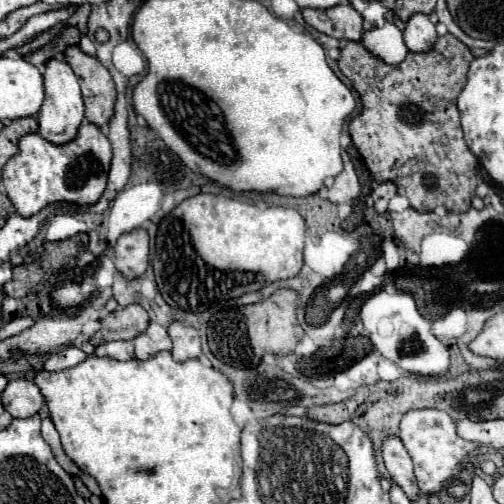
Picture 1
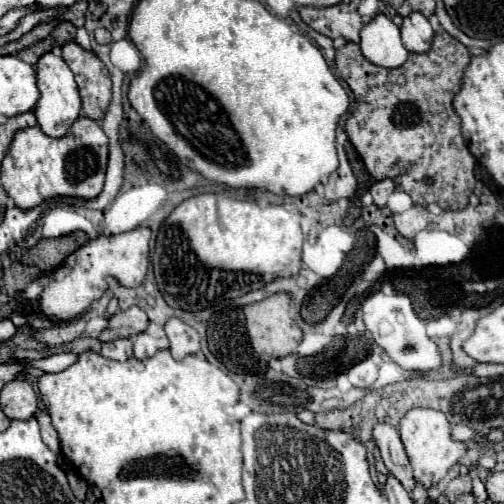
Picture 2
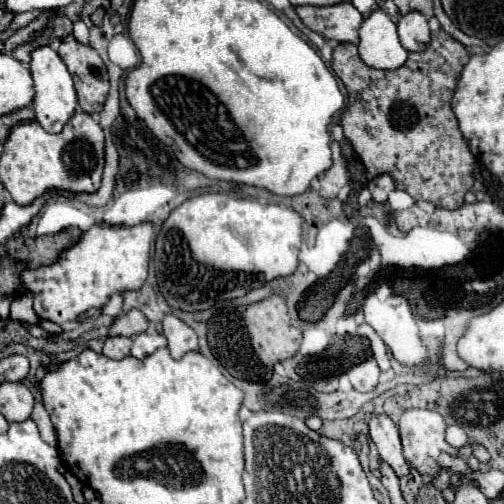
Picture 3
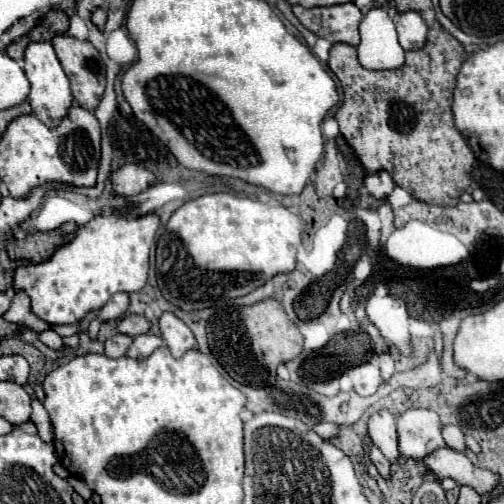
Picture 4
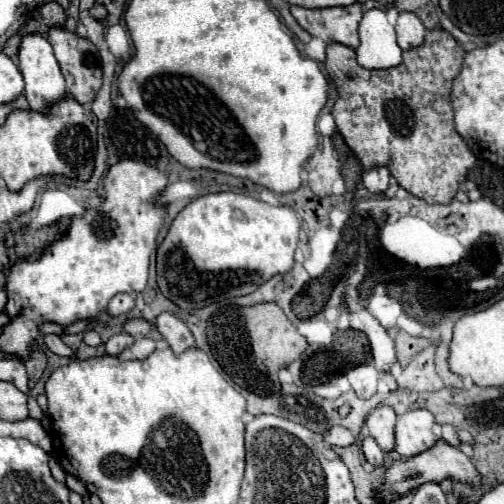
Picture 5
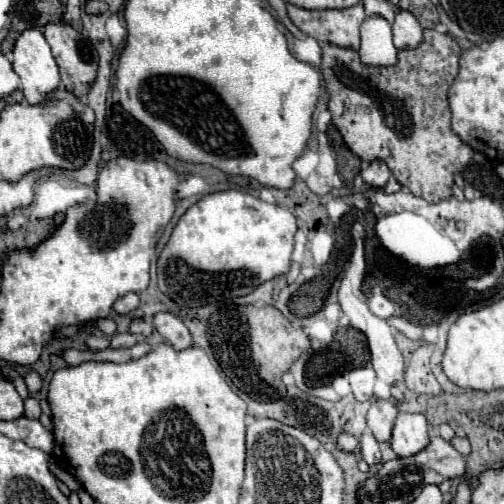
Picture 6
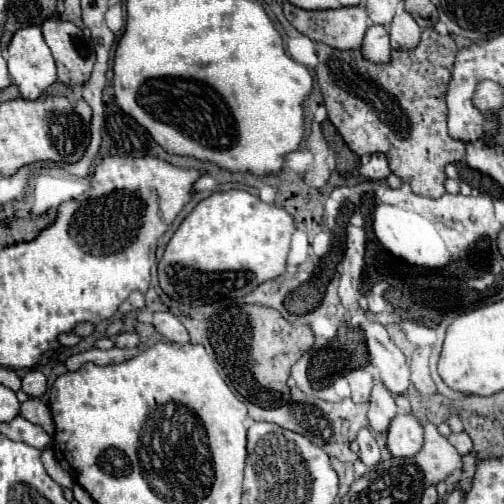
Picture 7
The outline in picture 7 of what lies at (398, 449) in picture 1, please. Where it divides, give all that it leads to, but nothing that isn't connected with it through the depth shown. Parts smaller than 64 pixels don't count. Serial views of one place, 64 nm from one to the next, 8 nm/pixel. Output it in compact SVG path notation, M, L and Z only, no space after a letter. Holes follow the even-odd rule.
M376 384L372 390L372 396L370 396L370 410L368 410L370 428L380 434L386 434L388 424L392 422L394 416L396 416L394 398L390 396L390 392L384 386Z

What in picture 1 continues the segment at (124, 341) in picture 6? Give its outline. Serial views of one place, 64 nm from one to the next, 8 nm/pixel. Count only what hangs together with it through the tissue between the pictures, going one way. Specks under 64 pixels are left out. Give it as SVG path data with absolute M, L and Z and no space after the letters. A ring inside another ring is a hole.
M116 340L116 342L106 342L106 344L96 346L94 354L96 356L110 356L116 360L132 360L134 358L134 346L132 346L132 342Z

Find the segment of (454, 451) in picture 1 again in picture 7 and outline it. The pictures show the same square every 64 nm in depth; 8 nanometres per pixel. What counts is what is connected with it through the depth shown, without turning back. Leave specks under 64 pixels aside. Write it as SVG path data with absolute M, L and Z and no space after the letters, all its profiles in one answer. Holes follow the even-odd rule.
M398 414L388 428L388 450L392 456L414 456L424 444L424 428L412 414Z

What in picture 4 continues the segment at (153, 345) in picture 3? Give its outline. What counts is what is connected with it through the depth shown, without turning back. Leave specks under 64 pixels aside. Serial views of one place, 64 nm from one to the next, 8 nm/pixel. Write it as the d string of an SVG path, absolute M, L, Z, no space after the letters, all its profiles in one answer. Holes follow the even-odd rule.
M142 334L134 338L134 344L128 350L130 358L148 358L156 348L160 348L164 344L164 340L160 336L154 334Z

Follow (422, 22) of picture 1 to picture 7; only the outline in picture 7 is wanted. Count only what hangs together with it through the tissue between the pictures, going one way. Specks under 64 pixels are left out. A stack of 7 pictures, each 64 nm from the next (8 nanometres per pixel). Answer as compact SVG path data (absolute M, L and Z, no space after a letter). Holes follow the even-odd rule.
M398 12L390 24L390 42L392 48L400 48L400 50L408 50L408 48L416 48L420 42L420 26L416 24L416 20L408 14L408 12Z

